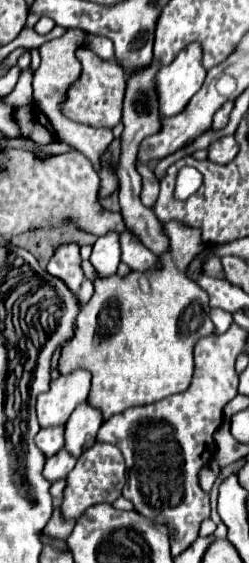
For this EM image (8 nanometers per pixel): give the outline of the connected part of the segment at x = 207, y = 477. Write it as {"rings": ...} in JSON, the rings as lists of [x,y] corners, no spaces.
{"rings":[[[213,457],[213,459],[201,469],[201,473],[199,473],[199,485],[201,485],[201,489],[203,489],[205,493],[211,491],[211,485],[213,485],[213,481],[215,481],[217,475],[219,475],[219,463],[217,463],[217,459]]]}

